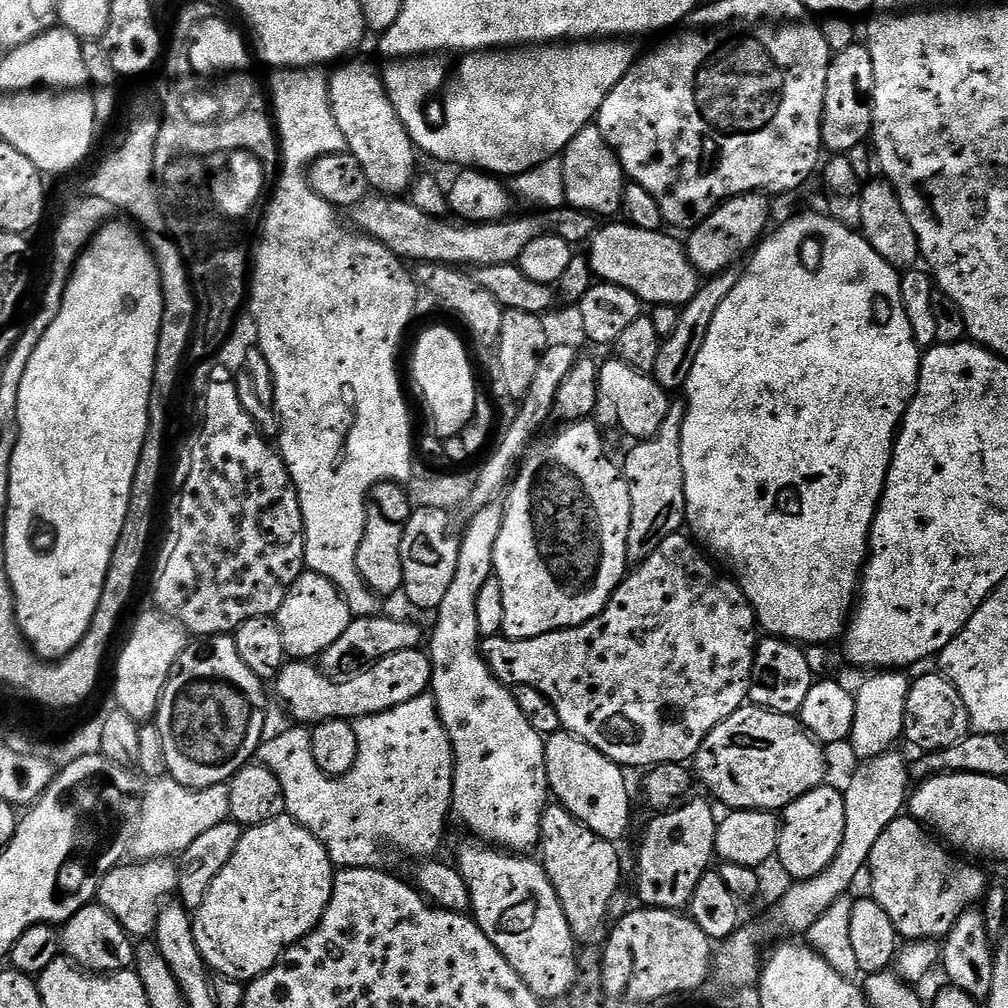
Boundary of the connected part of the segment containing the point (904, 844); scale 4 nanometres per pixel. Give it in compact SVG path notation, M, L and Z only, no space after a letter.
M901 814L896 820L890 822L886 826L886 830L878 837L878 842L875 843L874 848L870 852L867 868L870 870L870 874L873 875L873 894L871 899L878 902L878 906L882 906L882 910L886 910L886 914L890 914L890 922L894 922L896 927L897 937L903 938L908 942L919 942L922 940L931 940L933 942L939 941L941 938L948 935L950 929L954 926L954 922L958 922L958 918L963 912L969 911L973 906L979 905L983 901L986 895L986 889L989 887L990 880L984 877L984 872L980 868L975 868L972 864L963 864L960 860L955 860L946 849L943 848L945 845L941 843L939 839L931 840L929 829L924 824L920 823L919 820L913 819L908 814Z

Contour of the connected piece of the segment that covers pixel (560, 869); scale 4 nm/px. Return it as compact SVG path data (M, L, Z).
M558 802L549 803L542 814L539 855L562 910L570 922L577 945L603 945L606 940L604 919L612 908L612 899L620 888L620 852L615 843L590 830L578 818L571 816Z

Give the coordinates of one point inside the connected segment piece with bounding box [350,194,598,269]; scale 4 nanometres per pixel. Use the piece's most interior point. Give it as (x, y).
(411, 234)

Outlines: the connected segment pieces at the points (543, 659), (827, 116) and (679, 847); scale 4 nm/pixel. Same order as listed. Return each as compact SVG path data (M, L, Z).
M677 534L666 538L662 542L662 546L658 546L658 550L654 550L654 554L650 554L650 558L646 558L643 564L633 567L625 575L624 581L616 587L614 594L608 599L606 607L594 619L587 620L586 623L573 628L547 632L538 638L529 640L509 640L507 636L501 634L486 636L480 641L480 655L488 664L492 675L501 684L505 686L529 684L530 687L538 689L552 703L554 710L558 710L560 727L563 731L571 732L580 740L585 740L587 744L594 746L602 754L606 754L606 758L610 758L625 770L631 770L631 768L647 770L653 768L655 764L683 765L685 762L691 761L702 746L704 736L710 734L710 730L714 730L714 726L726 722L726 718L730 718L730 714L745 707L748 700L748 687L752 681L752 663L756 657L758 643L756 611L748 605L748 599L744 597L744 591L735 579L729 578L727 575L719 576L716 573L717 565L687 535L685 536Z
M863 43L851 44L846 50L835 53L832 64L828 67L826 78L826 102L824 103L824 117L822 118L822 145L829 148L829 153L846 154L854 150L854 146L865 143L872 135L872 106L870 97L874 86L874 62L870 58L867 47Z
M688 798L670 812L653 815L644 837L640 840L640 853L636 856L636 892L640 895L639 903L646 908L661 908L670 912L687 909L692 901L694 886L713 867L712 860L716 856L716 826L718 816L704 800Z

